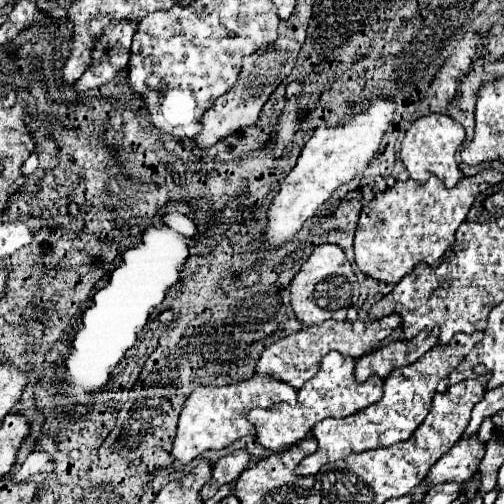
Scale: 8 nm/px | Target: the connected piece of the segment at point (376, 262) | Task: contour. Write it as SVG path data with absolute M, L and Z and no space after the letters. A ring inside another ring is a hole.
M482 175L464 177L454 189L442 185L438 177L430 177L428 183L396 181L396 185L372 199L360 213L354 253L362 273L382 283L400 283L418 263L438 267L454 245L454 233L466 219L474 199L488 189L490 183Z

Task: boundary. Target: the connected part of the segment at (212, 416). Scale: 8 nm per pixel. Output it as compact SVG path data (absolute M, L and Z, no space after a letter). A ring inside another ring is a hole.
M254 375L252 379L240 381L236 385L226 385L226 387L196 387L192 395L186 399L186 405L180 413L178 421L178 431L174 437L174 447L172 455L182 463L188 465L196 457L200 457L204 451L220 451L234 441L246 437L252 433L252 423L246 419L250 407L274 407L276 403L288 401L290 405L296 403L296 391L270 377L260 377Z

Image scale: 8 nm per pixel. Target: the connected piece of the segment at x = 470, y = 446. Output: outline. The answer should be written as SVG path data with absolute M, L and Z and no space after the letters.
M472 435L472 439L462 437L430 469L426 483L430 483L430 487L434 487L438 483L446 483L446 481L464 483L466 479L470 479L476 473L484 453L486 453L486 445L478 439L478 435Z

